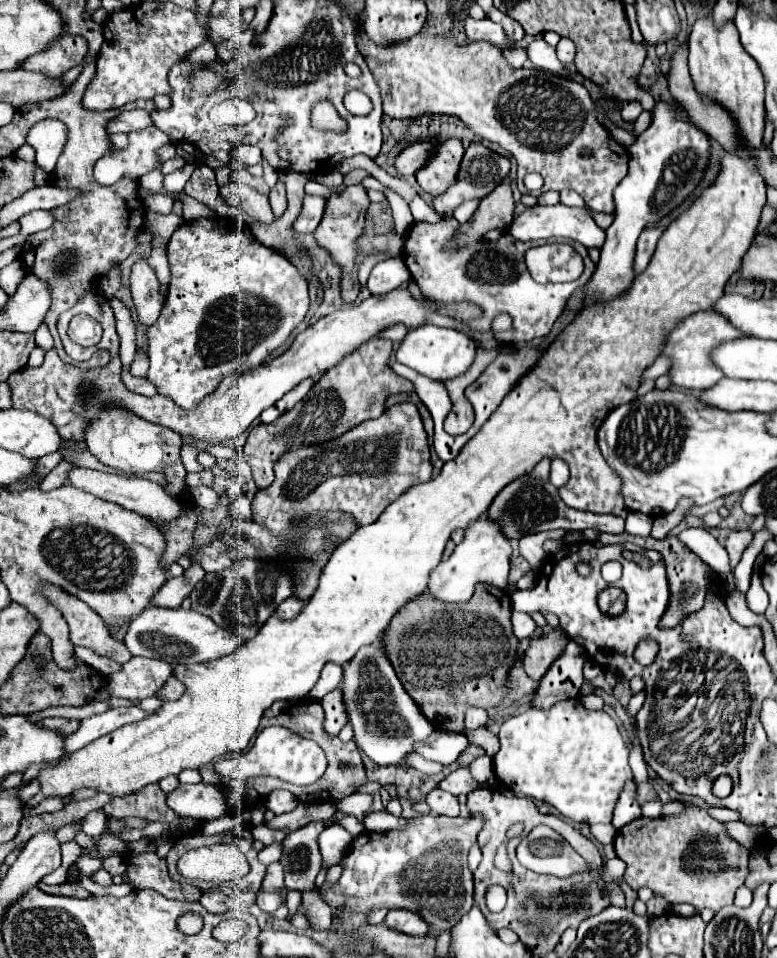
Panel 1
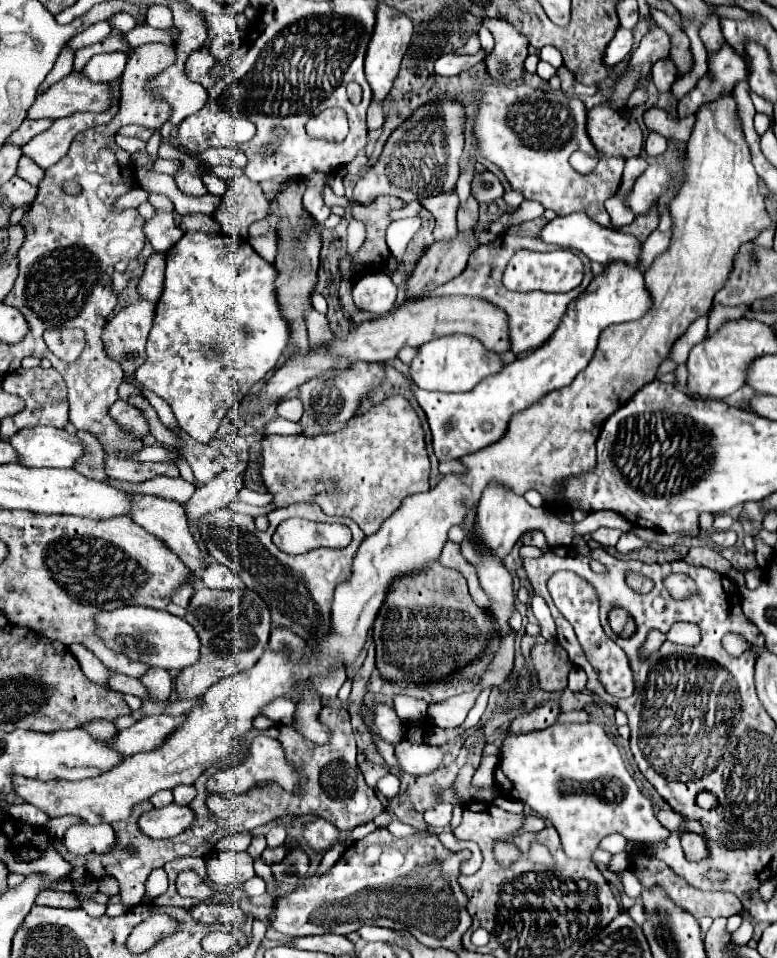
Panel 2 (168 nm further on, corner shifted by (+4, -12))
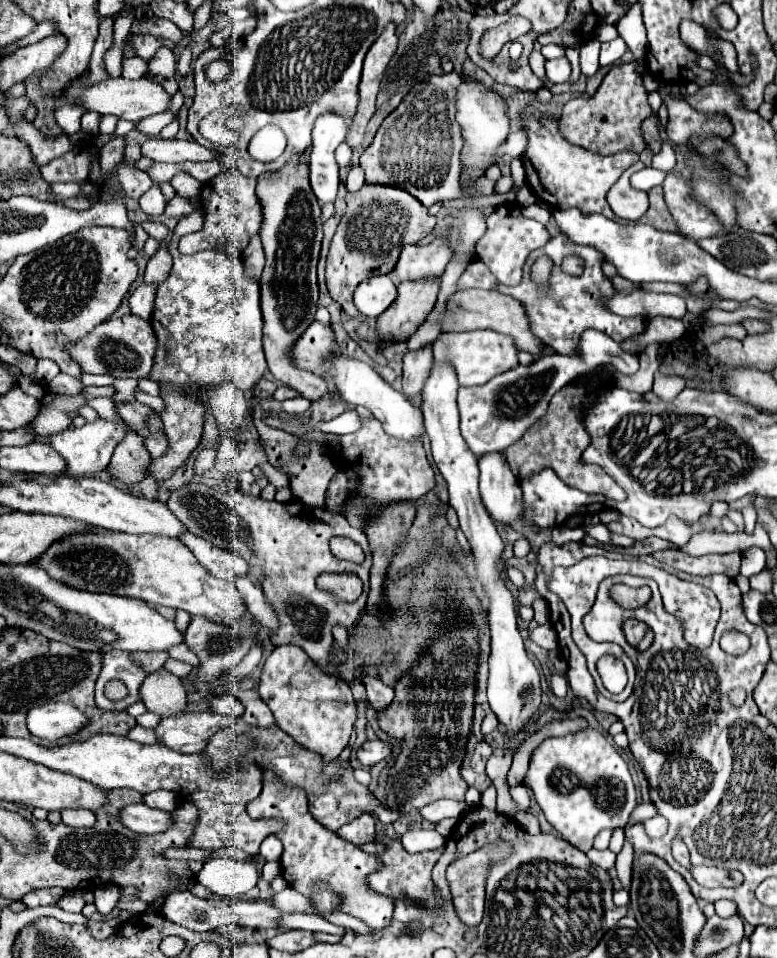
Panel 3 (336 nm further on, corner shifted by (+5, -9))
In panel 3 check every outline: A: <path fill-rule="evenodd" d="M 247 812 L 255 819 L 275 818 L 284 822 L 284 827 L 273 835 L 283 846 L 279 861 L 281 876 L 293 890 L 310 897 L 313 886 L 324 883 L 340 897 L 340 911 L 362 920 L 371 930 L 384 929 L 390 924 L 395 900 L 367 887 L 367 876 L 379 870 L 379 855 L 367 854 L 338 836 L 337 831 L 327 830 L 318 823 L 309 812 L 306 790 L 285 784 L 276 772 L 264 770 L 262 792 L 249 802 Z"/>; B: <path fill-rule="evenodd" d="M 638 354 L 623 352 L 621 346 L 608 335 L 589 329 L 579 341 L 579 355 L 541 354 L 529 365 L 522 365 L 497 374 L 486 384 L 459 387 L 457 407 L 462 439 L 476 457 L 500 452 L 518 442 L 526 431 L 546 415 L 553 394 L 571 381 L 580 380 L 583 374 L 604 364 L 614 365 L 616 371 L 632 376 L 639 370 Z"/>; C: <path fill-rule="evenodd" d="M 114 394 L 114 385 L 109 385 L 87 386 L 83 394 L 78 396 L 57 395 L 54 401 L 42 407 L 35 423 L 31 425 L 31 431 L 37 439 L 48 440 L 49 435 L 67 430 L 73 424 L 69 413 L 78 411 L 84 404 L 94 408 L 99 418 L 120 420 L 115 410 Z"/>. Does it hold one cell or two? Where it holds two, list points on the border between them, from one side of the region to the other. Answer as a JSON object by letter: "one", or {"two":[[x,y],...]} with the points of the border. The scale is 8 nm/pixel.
{"A":"one","B":"one","C":{"two":[[112,399],[110,397],[96,396],[92,397],[87,403]]}}

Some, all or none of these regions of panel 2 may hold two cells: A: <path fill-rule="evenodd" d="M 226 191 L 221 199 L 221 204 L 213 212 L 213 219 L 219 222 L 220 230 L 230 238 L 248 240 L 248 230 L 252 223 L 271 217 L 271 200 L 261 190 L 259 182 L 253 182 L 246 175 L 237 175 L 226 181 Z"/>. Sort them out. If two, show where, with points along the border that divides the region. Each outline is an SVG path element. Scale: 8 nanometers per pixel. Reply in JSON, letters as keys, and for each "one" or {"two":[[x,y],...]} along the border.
{"A":"one"}

